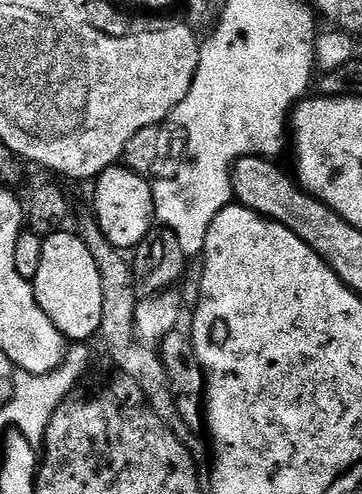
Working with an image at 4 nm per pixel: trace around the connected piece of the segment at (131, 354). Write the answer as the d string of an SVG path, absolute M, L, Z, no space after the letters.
M86 215L81 221L81 229L79 228L79 236L83 239L83 243L87 243L87 247L91 251L91 255L95 255L95 267L99 267L99 279L103 283L103 319L101 320L101 328L99 330L99 341L102 341L107 348L110 349L109 357L118 365L120 372L124 376L135 379L135 383L143 391L145 401L151 407L151 411L155 411L155 415L159 415L159 419L163 419L163 423L177 436L181 442L189 448L193 454L194 461L204 462L205 449L207 453L207 445L198 434L191 431L191 427L187 427L187 423L183 423L182 417L177 410L177 396L173 393L171 387L171 379L167 375L165 365L162 363L160 356L152 348L142 347L137 339L137 329L133 326L135 319L135 311L137 310L138 296L133 286L133 270L130 262L127 260L126 254L122 250L115 248L110 241L103 235L103 231L97 225L97 218L92 215Z

